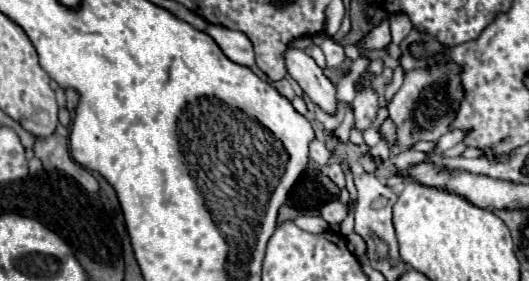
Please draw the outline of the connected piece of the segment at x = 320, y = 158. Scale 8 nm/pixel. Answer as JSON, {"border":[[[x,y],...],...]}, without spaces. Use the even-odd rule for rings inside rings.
{"border":[[[316,138],[312,144],[310,144],[310,158],[316,162],[316,164],[320,164],[320,166],[328,166],[328,162],[330,162],[330,150],[326,148],[326,144],[320,140],[320,138]]]}

